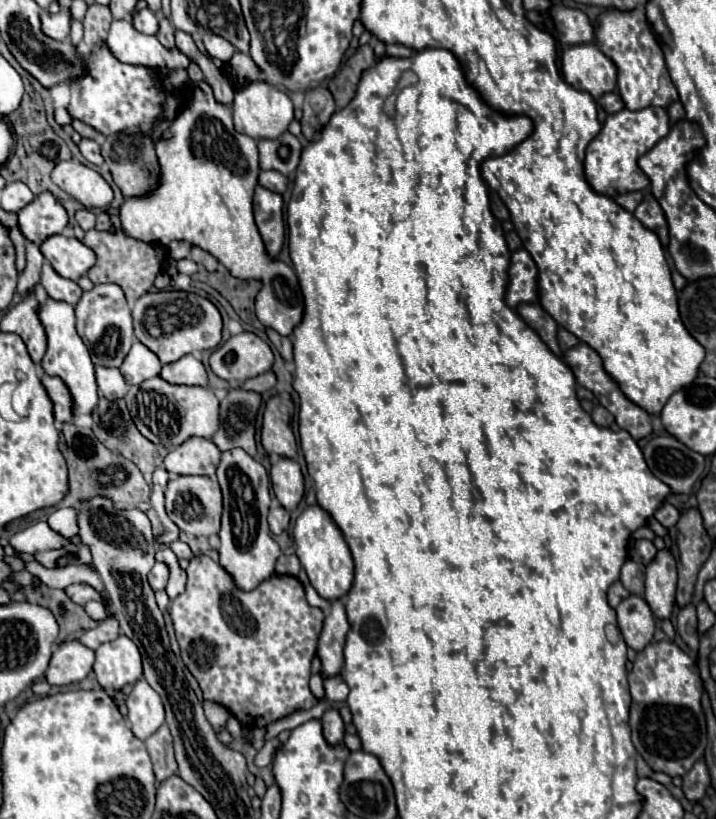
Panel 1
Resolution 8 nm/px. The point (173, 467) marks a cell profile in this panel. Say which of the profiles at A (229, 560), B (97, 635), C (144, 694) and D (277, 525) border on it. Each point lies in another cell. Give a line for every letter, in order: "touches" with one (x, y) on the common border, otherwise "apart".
A: touches (217, 464)
B: apart
C: apart
D: apart

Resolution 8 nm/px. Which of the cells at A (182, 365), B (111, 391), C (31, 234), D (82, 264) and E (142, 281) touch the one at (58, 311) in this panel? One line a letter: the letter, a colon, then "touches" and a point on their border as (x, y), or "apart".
A: apart
B: touches (95, 381)
C: apart
D: apart
E: apart

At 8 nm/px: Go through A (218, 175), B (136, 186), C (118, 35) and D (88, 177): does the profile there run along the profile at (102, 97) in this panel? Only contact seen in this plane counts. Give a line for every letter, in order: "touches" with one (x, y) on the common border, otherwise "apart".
A: touches (163, 132)
B: touches (132, 132)
C: touches (131, 63)
D: apart

